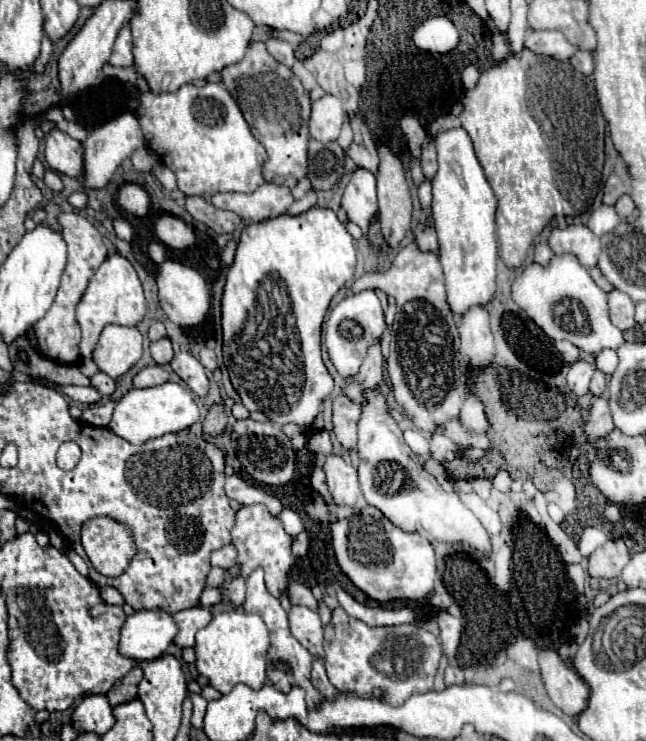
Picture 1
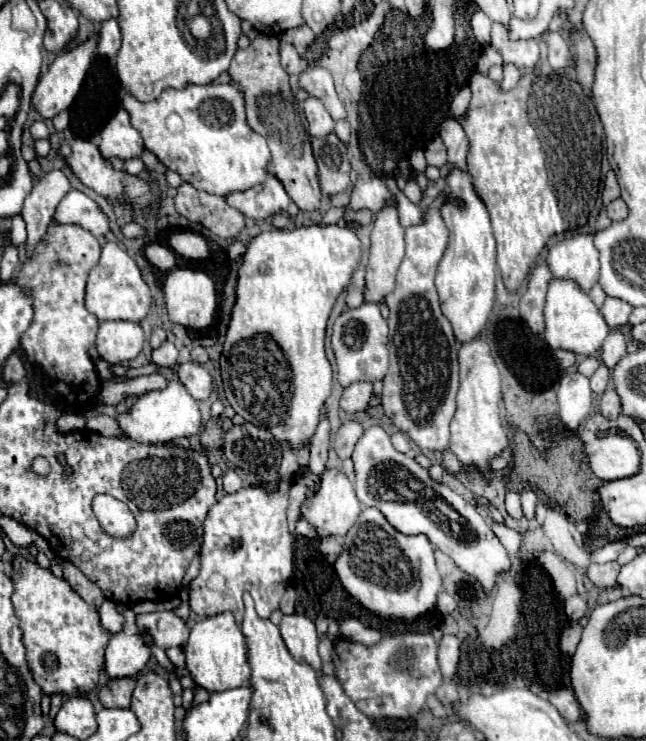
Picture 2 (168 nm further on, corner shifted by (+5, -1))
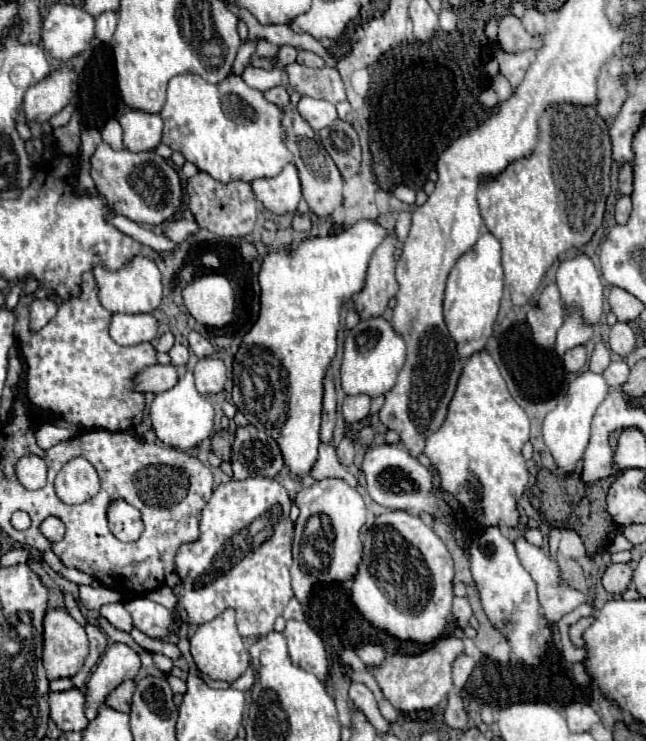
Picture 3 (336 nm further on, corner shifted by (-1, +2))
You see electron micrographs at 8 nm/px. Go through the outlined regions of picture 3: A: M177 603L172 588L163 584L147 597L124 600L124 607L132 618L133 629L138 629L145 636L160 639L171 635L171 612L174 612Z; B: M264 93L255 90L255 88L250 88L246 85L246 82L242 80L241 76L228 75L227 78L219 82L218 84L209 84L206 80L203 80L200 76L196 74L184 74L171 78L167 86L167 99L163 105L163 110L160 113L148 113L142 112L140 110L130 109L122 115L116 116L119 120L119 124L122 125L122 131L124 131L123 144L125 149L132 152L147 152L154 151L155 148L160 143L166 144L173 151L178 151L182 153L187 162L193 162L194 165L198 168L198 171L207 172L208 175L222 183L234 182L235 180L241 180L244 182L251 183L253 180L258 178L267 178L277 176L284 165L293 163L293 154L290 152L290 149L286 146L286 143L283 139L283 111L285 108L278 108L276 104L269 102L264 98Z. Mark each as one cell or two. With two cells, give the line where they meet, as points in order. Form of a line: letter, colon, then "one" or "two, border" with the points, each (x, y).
A: two, border (147, 597), (161, 603), (170, 612)
B: two, border (159, 113), (163, 124), (161, 142)

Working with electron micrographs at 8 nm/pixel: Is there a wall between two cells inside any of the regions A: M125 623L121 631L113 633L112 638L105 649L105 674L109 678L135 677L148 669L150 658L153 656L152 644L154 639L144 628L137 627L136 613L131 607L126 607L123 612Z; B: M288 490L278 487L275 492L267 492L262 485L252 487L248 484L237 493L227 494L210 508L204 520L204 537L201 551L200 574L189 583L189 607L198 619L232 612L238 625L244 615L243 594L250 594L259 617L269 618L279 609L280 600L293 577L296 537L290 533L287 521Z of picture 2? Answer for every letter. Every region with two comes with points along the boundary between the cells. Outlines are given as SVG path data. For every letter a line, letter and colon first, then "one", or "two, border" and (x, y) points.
A: one
B: one

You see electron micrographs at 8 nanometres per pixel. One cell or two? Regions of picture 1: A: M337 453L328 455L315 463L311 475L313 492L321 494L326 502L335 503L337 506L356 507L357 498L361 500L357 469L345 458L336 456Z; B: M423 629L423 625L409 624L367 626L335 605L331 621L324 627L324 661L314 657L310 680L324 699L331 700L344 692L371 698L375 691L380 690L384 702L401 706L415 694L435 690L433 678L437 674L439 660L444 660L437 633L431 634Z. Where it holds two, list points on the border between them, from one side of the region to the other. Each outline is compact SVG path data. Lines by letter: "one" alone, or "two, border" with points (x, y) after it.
A: two, border (322, 462), (325, 483), (332, 502)
B: two, border (324, 661), (323, 665), (328, 680), (340, 692)

